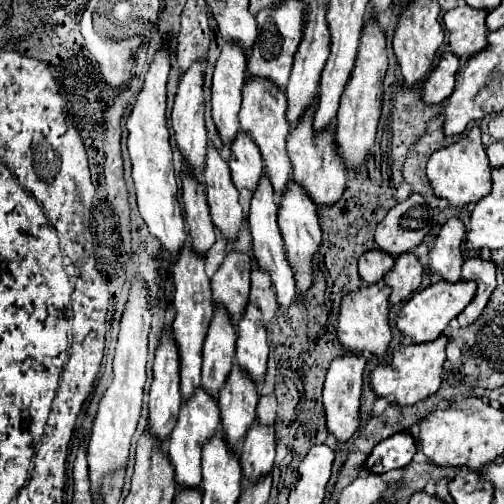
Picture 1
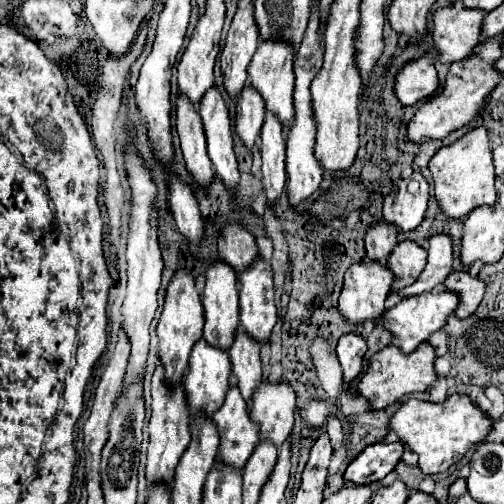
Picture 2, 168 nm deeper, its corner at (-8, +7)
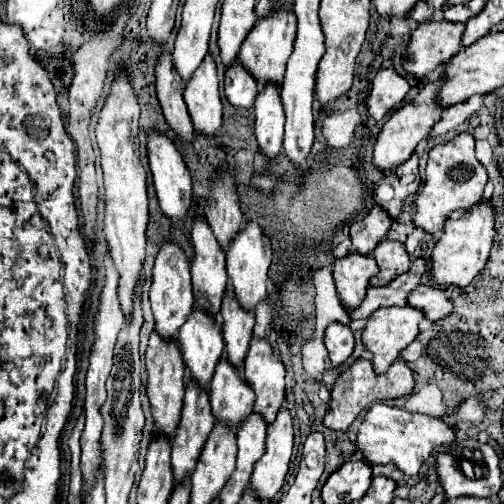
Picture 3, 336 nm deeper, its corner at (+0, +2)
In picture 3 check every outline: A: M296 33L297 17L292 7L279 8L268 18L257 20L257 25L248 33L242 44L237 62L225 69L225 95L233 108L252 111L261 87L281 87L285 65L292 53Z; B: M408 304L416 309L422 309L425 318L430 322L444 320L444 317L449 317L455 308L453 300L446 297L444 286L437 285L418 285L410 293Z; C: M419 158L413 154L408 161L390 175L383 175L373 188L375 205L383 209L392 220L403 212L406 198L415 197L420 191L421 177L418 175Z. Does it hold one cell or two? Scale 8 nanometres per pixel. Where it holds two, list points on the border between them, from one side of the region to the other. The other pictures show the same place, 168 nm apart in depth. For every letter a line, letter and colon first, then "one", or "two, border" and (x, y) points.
A: two, border (237, 62), (240, 63), (260, 87)
B: one
C: one

